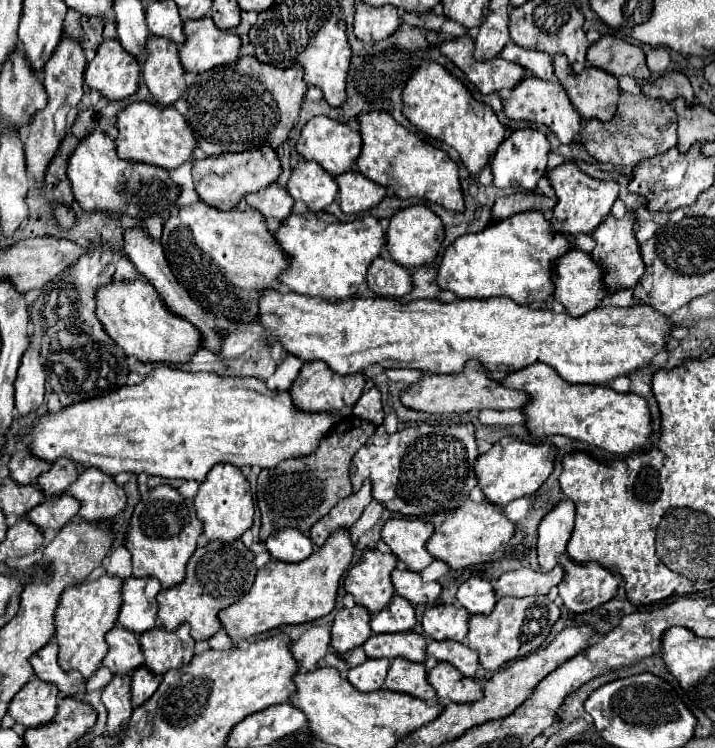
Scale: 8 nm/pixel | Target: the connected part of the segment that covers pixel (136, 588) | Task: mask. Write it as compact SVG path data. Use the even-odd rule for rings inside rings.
M129 577L123 581L121 589L121 609L117 623L125 629L133 631L135 635L141 635L149 629L155 629L157 625L157 593L161 591L161 585L157 579L137 579Z

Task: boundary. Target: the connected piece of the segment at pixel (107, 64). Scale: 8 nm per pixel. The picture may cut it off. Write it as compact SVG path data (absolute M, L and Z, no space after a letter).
M107 39L99 45L97 55L85 67L85 85L97 89L109 101L127 99L137 91L137 79L141 75L141 65L129 51L117 43L117 39Z

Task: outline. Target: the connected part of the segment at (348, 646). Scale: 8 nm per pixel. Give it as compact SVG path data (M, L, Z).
M355 605L353 609L341 609L335 615L331 627L331 645L337 653L347 653L359 645L363 645L371 637L369 627L369 611L365 607Z

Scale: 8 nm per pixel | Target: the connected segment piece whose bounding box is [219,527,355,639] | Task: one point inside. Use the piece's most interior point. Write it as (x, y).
(283, 593)

